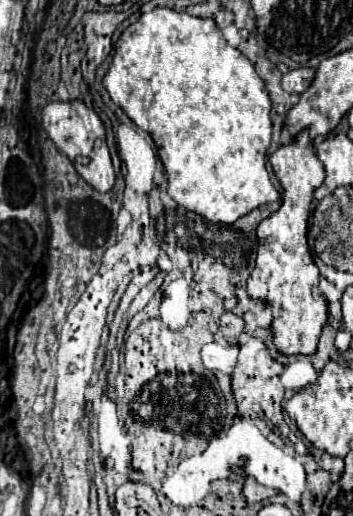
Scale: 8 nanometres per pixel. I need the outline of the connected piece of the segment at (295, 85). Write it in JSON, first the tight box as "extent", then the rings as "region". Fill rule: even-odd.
{"extent":[282,67,314,93],"region":[[[300,67],[300,69],[290,69],[282,77],[282,89],[288,93],[304,93],[314,81],[314,69]]]}

